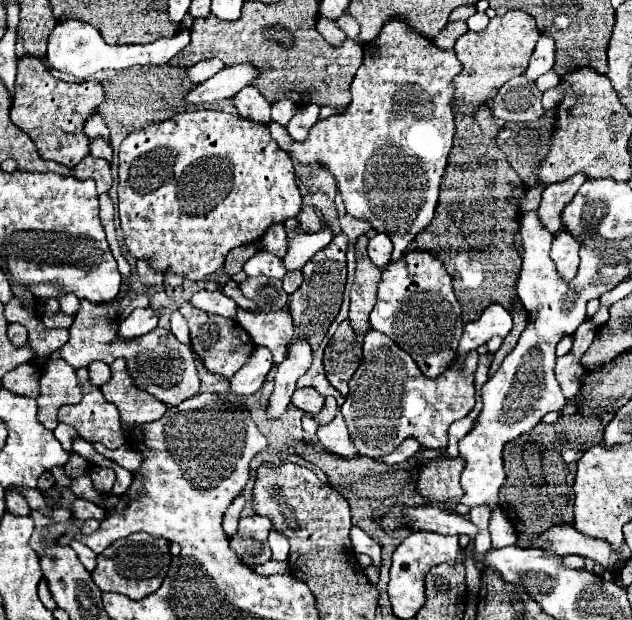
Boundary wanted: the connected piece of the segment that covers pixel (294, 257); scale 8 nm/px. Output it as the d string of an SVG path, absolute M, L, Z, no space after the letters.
M287 219L283 225L289 241L287 255L283 257L287 269L301 269L307 259L311 259L317 251L325 249L333 239L333 233L327 225L323 225L317 233L309 233L303 227L297 227L297 219Z

